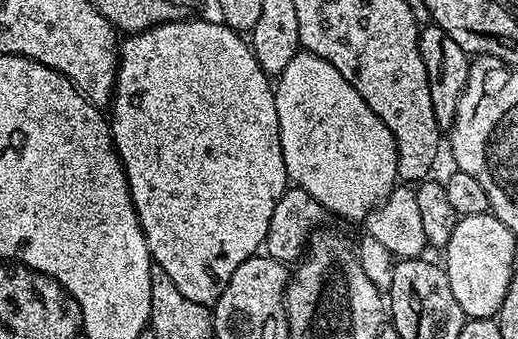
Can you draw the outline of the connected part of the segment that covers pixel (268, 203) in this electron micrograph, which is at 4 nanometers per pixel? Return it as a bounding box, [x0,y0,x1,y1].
[108,16,288,307]

